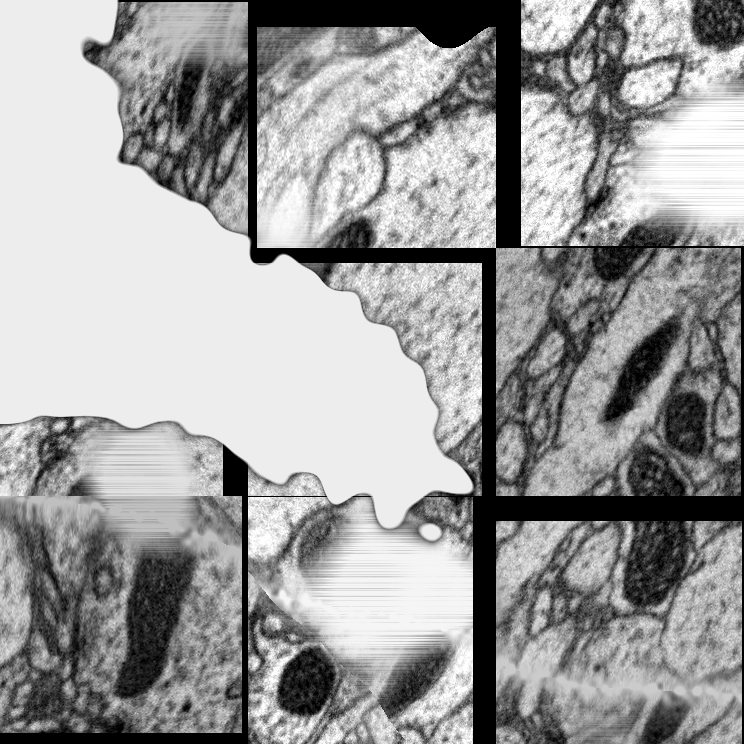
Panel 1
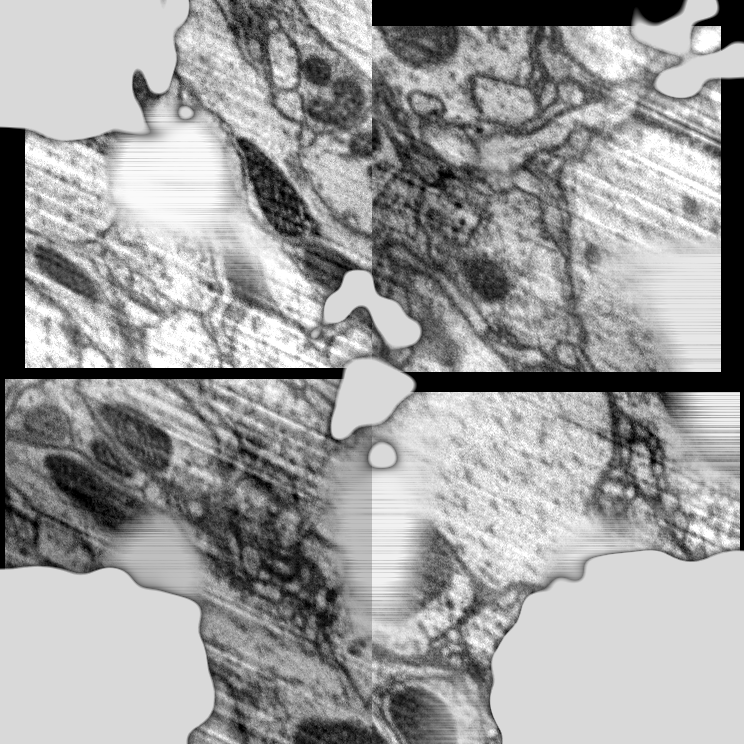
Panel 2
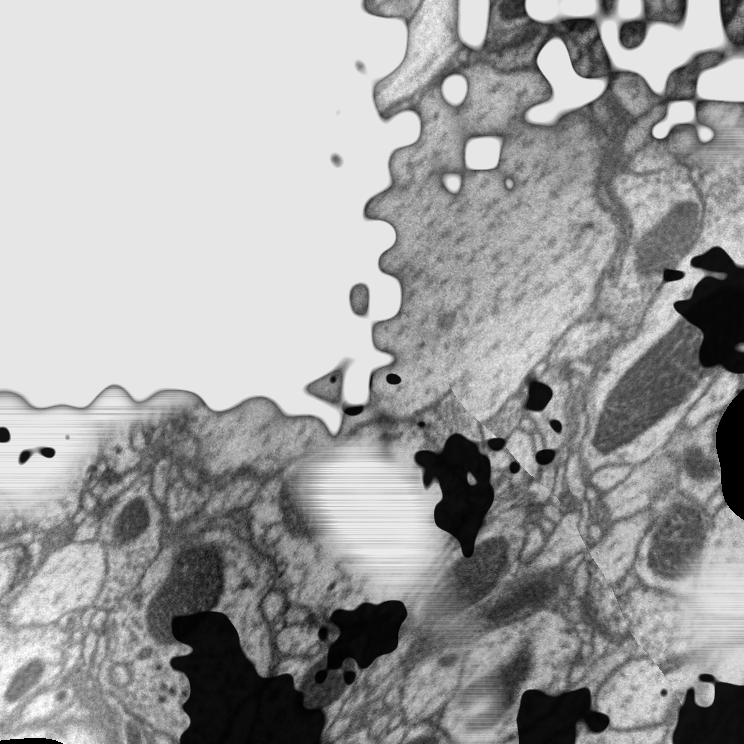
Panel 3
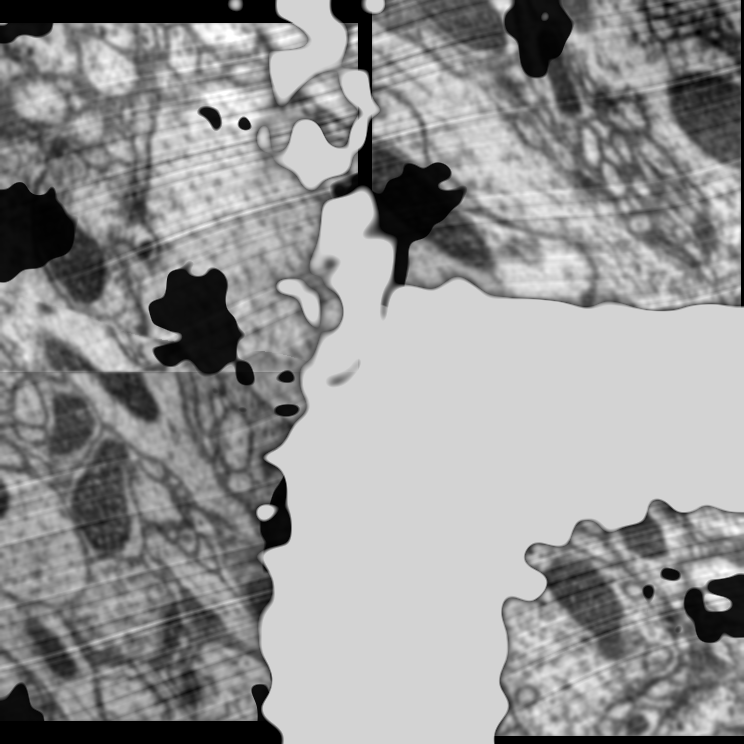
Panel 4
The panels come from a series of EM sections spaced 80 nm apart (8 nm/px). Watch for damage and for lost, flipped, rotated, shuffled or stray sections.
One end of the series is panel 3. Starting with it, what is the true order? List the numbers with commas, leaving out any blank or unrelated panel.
3, 4, 1, 2

